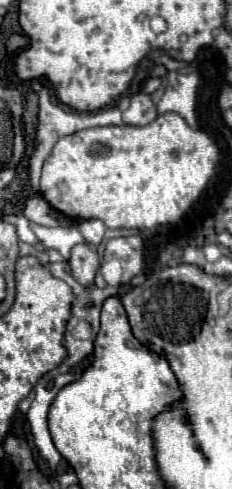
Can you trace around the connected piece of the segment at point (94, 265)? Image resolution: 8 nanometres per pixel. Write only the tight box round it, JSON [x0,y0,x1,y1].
[68,244,100,286]

